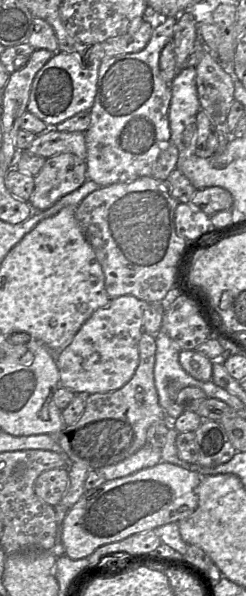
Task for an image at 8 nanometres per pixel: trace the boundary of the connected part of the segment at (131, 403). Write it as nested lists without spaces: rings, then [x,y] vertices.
[[[143,332],[138,351],[139,363],[132,378],[115,391],[86,396],[80,418],[55,435],[70,463],[83,464],[89,470],[117,464],[147,444],[147,430],[153,423],[167,421],[154,382],[155,336]]]

